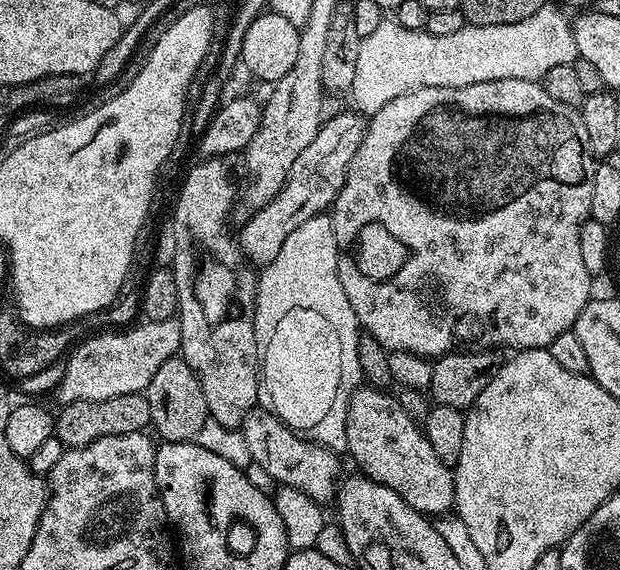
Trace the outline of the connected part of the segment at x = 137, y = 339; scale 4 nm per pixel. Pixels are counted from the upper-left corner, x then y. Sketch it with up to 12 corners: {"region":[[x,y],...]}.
{"region":[[177,318],[83,338],[59,404],[145,392],[181,352]]}

